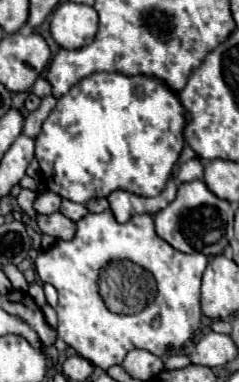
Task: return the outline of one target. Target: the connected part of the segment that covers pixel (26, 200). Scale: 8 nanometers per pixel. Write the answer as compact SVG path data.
M21 190L19 196L17 196L19 208L21 208L25 214L29 214L29 218L33 218L33 220L35 220L35 214L37 214L35 208L33 208L35 198L37 198L37 192L33 192L33 190Z

